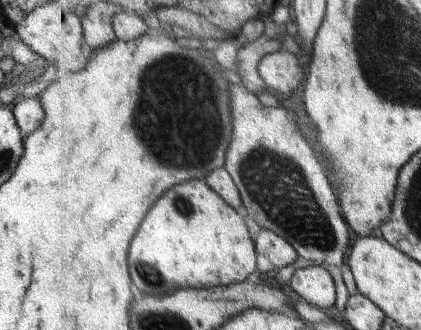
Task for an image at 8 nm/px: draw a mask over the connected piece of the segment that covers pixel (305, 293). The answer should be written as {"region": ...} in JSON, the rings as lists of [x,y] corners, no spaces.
{"region":[[[319,266],[299,269],[293,275],[288,288],[310,305],[333,313],[337,292],[335,279],[329,274],[329,270]]]}

